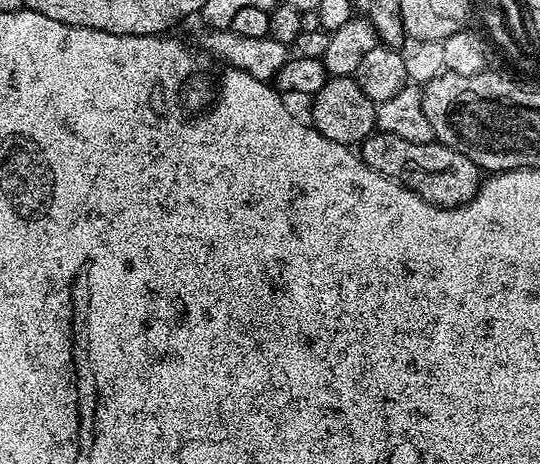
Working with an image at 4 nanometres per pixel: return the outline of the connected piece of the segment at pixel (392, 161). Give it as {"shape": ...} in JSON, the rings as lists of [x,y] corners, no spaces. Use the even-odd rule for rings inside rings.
{"shape":[[[376,130],[362,143],[361,158],[377,173],[397,180],[438,207],[461,207],[479,191],[481,168],[469,161],[465,153],[457,153],[457,149],[449,149],[443,143],[405,141],[405,137]]]}

